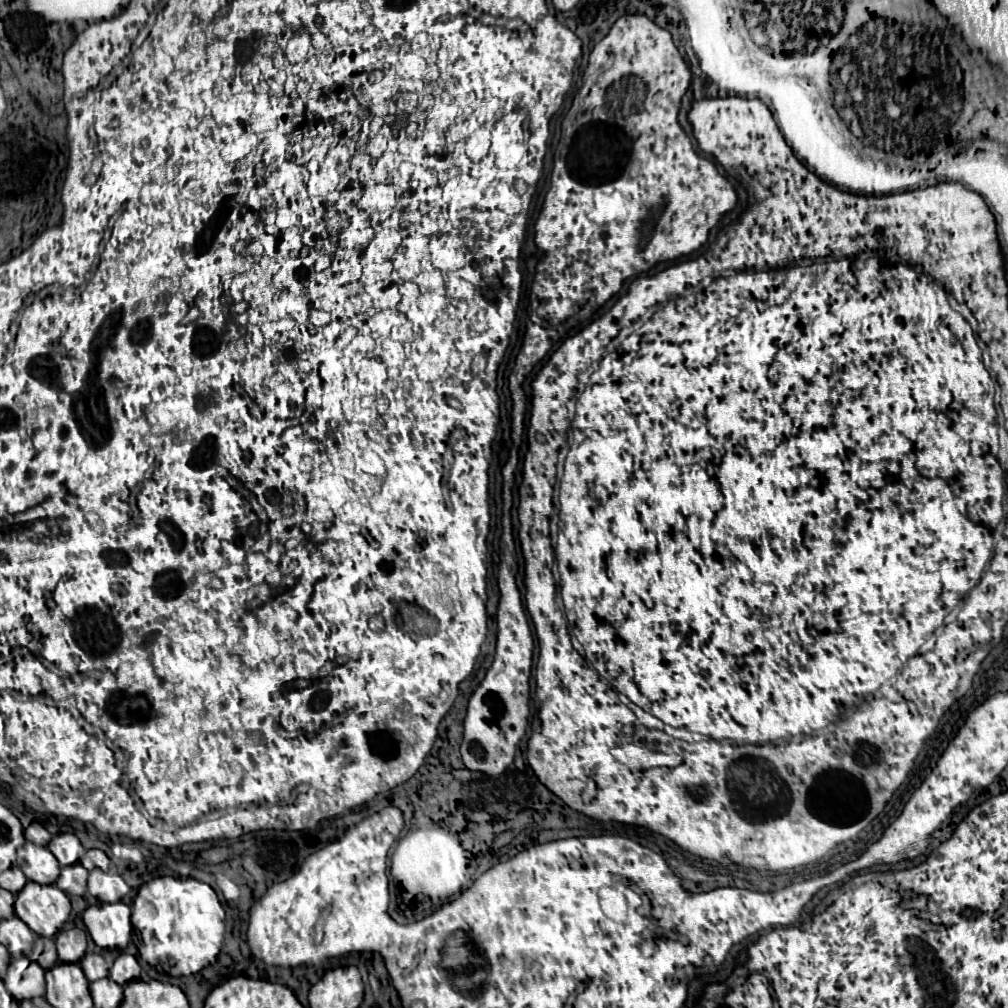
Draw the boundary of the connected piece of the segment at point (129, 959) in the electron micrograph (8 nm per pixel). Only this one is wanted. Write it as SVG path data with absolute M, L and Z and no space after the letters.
M120 954L118 958L116 958L116 962L112 964L112 968L110 968L110 978L114 980L114 982L118 982L118 984L128 984L128 982L132 982L132 980L136 980L136 978L140 978L140 964L138 964L138 960L134 958L134 956L130 956L130 954Z

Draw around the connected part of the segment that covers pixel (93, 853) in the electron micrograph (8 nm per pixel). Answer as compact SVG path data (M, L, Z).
M88 850L88 852L80 858L80 864L82 864L86 870L100 868L100 870L108 872L108 868L110 868L110 858L108 858L102 850Z

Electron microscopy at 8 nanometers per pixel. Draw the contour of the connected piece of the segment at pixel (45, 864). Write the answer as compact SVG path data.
M26 842L18 850L18 868L36 884L54 884L60 874L54 854L46 846L34 846L32 842Z

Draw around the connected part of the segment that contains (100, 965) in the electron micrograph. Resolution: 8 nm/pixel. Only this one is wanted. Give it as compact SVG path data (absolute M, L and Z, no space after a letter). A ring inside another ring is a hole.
M86 954L80 962L88 982L94 982L94 980L100 980L100 978L106 978L108 976L108 966L104 962L104 958L100 954Z

